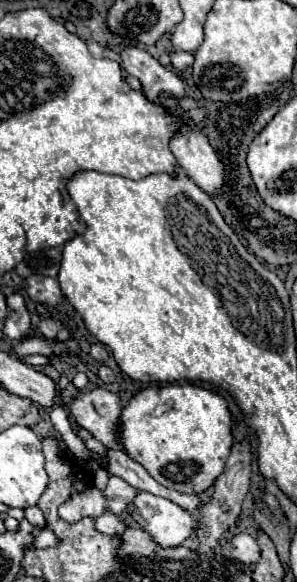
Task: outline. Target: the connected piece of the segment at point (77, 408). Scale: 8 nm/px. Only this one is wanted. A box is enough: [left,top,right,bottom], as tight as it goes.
[68,387,124,449]

